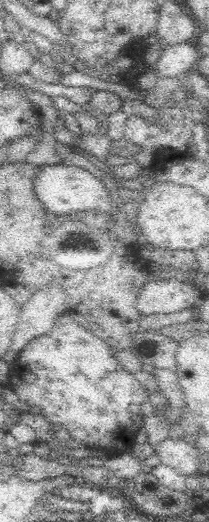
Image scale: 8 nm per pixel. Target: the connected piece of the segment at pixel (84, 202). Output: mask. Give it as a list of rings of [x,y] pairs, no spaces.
[[[73,164],[37,166],[33,181],[36,199],[41,203],[41,209],[45,210],[44,215],[47,219],[63,218],[74,211],[91,211],[91,209],[107,211],[111,216],[115,213],[113,199],[110,198],[104,184],[91,172]]]

